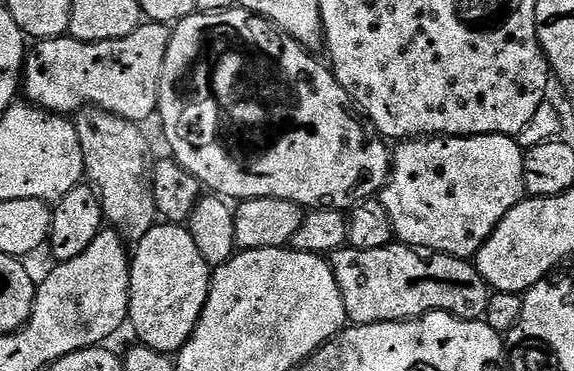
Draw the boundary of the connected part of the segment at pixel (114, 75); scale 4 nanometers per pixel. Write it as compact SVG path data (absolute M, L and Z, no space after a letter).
M144 21L129 37L86 43L60 37L44 39L30 48L23 65L21 91L34 106L70 116L77 105L99 107L130 123L142 124L159 109L161 69L169 49L172 28Z

